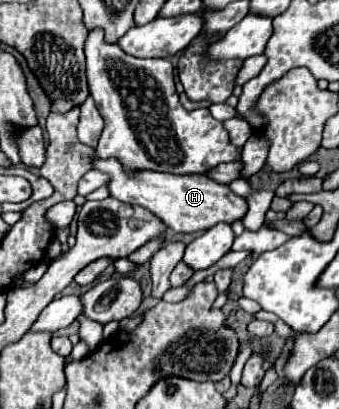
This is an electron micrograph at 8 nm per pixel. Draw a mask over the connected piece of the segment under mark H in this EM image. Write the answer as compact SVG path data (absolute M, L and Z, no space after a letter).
M95 159L93 169L105 171L111 177L109 191L115 199L149 209L177 233L207 231L217 223L233 225L235 221L241 221L247 213L247 203L243 197L235 195L227 185L213 181L207 175L165 175L157 171L139 171L135 175L127 175L121 163L117 163L115 159Z

